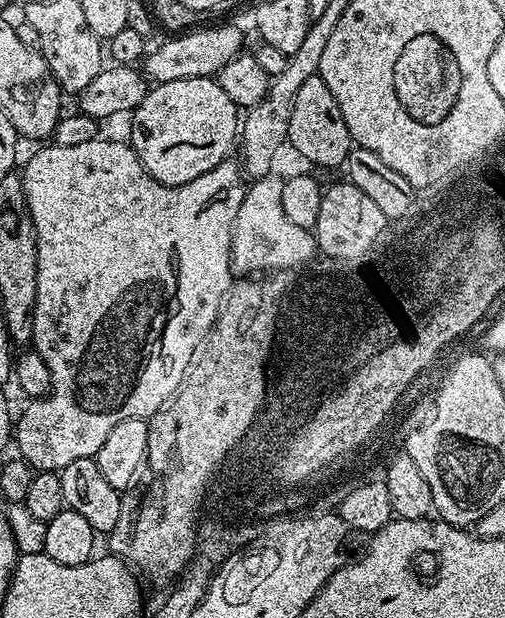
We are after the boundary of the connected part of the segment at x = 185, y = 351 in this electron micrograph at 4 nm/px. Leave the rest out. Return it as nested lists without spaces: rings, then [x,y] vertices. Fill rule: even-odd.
[[[98,137],[91,141],[83,141],[83,145],[67,145],[59,147],[56,145],[45,145],[42,151],[37,151],[25,163],[25,173],[20,176],[22,187],[25,190],[26,205],[29,207],[30,219],[34,225],[34,233],[37,238],[38,249],[38,297],[37,304],[34,307],[34,335],[33,343],[35,350],[41,354],[43,361],[47,365],[47,369],[51,373],[51,381],[53,382],[53,390],[51,392],[51,400],[53,399],[53,407],[41,407],[45,405],[29,405],[25,411],[25,440],[21,443],[20,458],[24,459],[34,472],[38,471],[56,471],[61,472],[67,465],[71,465],[71,461],[79,461],[80,459],[92,459],[96,456],[97,451],[103,445],[103,441],[107,441],[107,433],[111,433],[111,429],[115,429],[115,425],[119,425],[119,421],[131,421],[132,419],[148,420],[150,416],[156,414],[158,410],[164,407],[171,398],[180,390],[185,380],[186,372],[189,371],[190,351],[193,350],[193,344],[197,343],[197,339],[201,338],[202,332],[209,326],[211,321],[215,322],[217,314],[220,311],[220,305],[224,300],[225,294],[228,293],[230,284],[233,283],[235,276],[229,267],[229,258],[231,257],[231,241],[233,240],[233,226],[235,225],[235,217],[239,213],[239,205],[243,205],[243,197],[247,190],[247,179],[243,174],[242,168],[236,162],[232,163],[232,158],[227,157],[219,165],[215,165],[215,169],[211,169],[207,173],[203,173],[203,177],[195,177],[195,181],[187,181],[178,187],[168,187],[159,181],[155,181],[155,177],[151,177],[147,173],[147,169],[139,161],[137,150],[128,142],[120,143],[117,139],[104,139]]]

